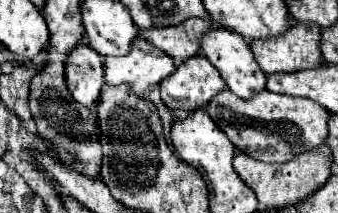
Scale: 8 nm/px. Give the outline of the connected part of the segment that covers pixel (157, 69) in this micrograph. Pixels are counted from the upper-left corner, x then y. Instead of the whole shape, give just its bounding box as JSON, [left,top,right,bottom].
[103,37,175,95]

